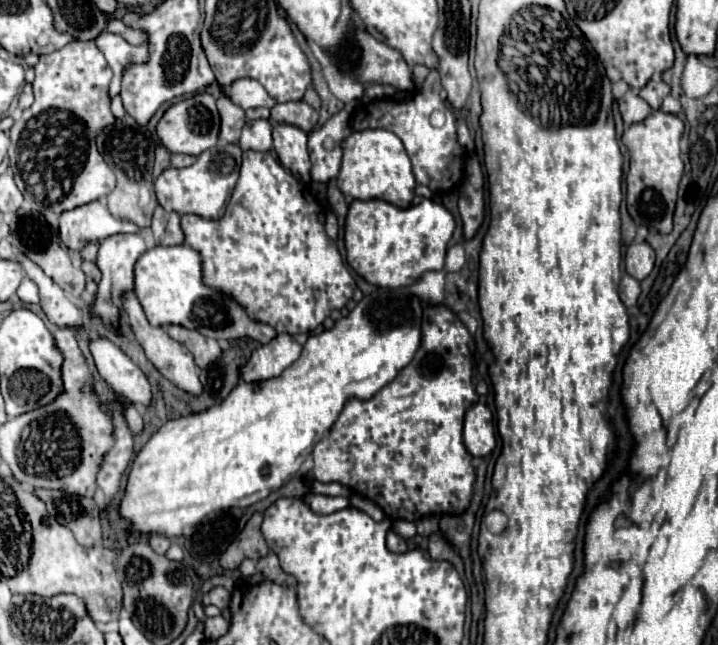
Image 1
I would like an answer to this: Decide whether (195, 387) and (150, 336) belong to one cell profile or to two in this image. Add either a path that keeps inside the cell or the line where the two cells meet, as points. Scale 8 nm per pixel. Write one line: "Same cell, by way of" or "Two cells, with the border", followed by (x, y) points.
Same cell, by way of (180, 366)

